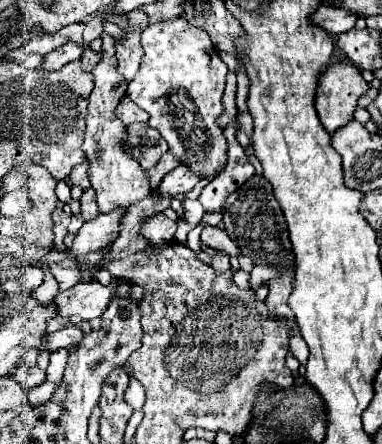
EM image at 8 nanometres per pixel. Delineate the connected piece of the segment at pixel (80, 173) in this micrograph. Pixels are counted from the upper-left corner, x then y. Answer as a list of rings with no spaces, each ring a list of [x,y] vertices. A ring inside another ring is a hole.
[[[85,160],[85,162],[81,162],[79,166],[75,166],[75,168],[71,170],[71,174],[69,174],[69,180],[71,180],[73,184],[81,186],[83,190],[87,190],[87,188],[91,186],[91,182],[89,182],[89,178],[87,178],[87,170],[89,170],[89,162]]]

